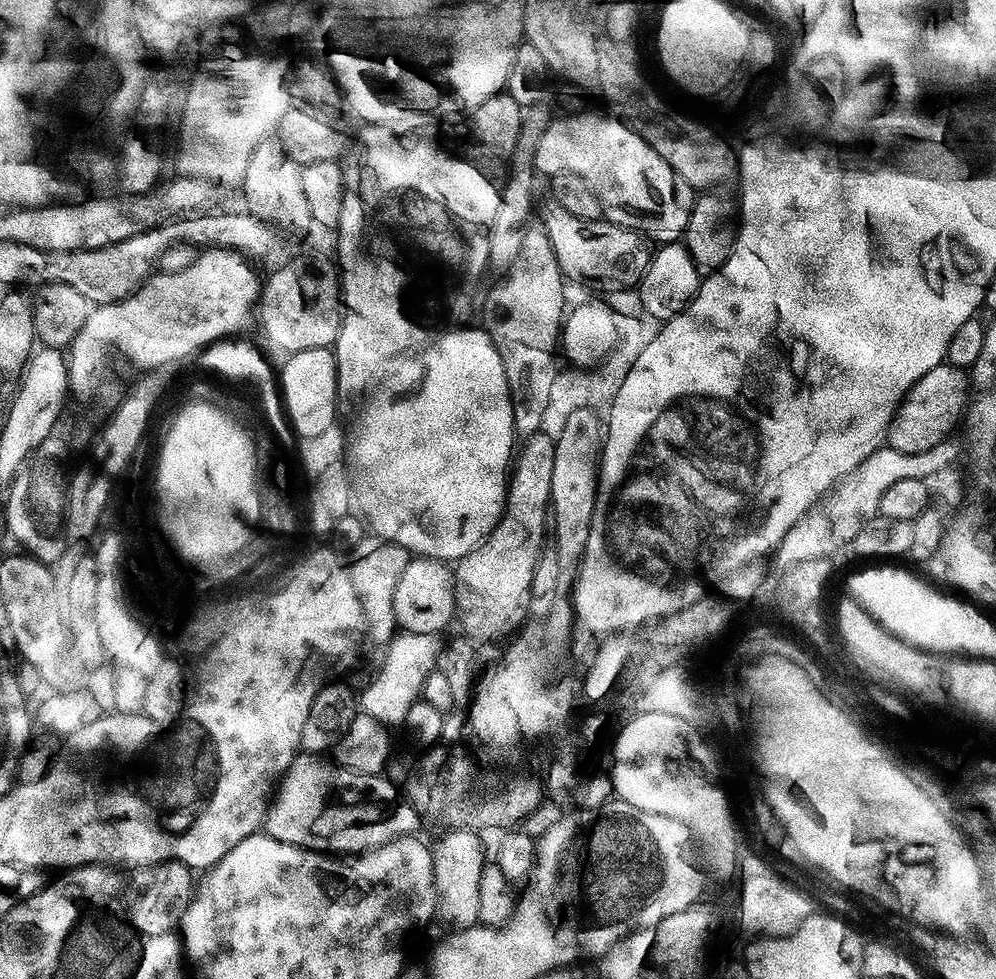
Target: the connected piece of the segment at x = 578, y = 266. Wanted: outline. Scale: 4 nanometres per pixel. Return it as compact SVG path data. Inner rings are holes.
M551 198L545 200L540 208L538 224L550 240L554 258L565 281L572 283L573 280L576 284L585 284L600 292L624 292L639 285L653 253L644 233L612 224L603 218L574 218L574 214L570 214L570 210L566 210L558 201Z

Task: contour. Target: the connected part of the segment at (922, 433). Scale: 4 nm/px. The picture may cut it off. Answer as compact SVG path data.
M943 363L934 366L930 374L922 374L918 382L904 396L904 401L900 403L900 409L896 411L896 417L888 428L886 437L887 443L894 449L903 454L920 454L923 451L930 450L943 440L949 439L956 428L956 423L961 423L968 407L968 397L970 395L970 376L963 368L956 368L953 364Z

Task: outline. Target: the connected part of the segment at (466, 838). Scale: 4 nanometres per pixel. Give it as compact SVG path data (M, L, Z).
M449 830L440 837L440 842L433 847L439 919L446 920L458 930L475 927L481 921L481 880L488 860L484 854L483 837L468 830Z

